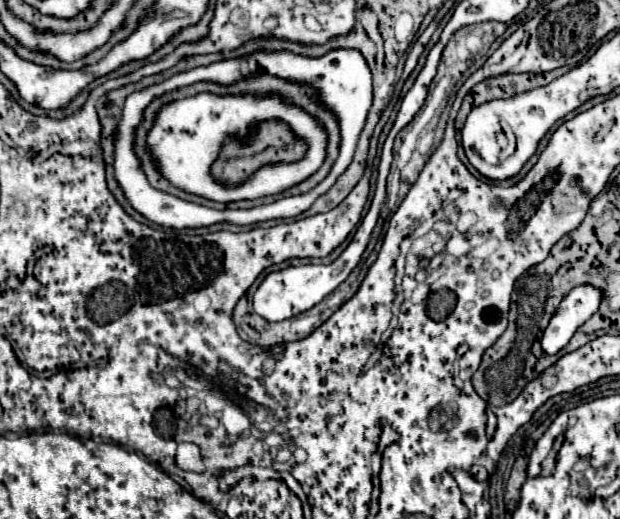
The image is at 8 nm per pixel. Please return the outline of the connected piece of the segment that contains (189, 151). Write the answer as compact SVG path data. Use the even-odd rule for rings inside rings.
M198 93L194 97L166 103L158 109L154 123L152 123L152 129L146 135L146 149L150 153L150 159L156 167L156 171L166 181L170 181L170 185L174 185L186 193L194 193L198 197L210 199L210 201L232 203L232 201L258 199L258 197L282 193L282 191L298 185L300 181L308 179L310 175L314 175L326 159L328 133L316 117L306 113L302 107L288 103L284 97L280 97L276 93L270 93L270 95ZM264 119L282 119L292 127L294 135L304 137L308 141L306 157L296 163L266 165L260 171L256 171L250 179L246 179L240 187L224 189L210 175L210 165L216 161L216 157L220 153L222 141L228 135L236 135L238 139L244 139L248 135L250 127L258 121L264 121Z

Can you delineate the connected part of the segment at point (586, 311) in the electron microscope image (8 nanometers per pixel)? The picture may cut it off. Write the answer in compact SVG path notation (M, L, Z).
M580 285L572 289L560 303L548 329L544 331L542 349L548 355L556 355L574 335L574 331L590 319L602 301L602 293L592 285Z

